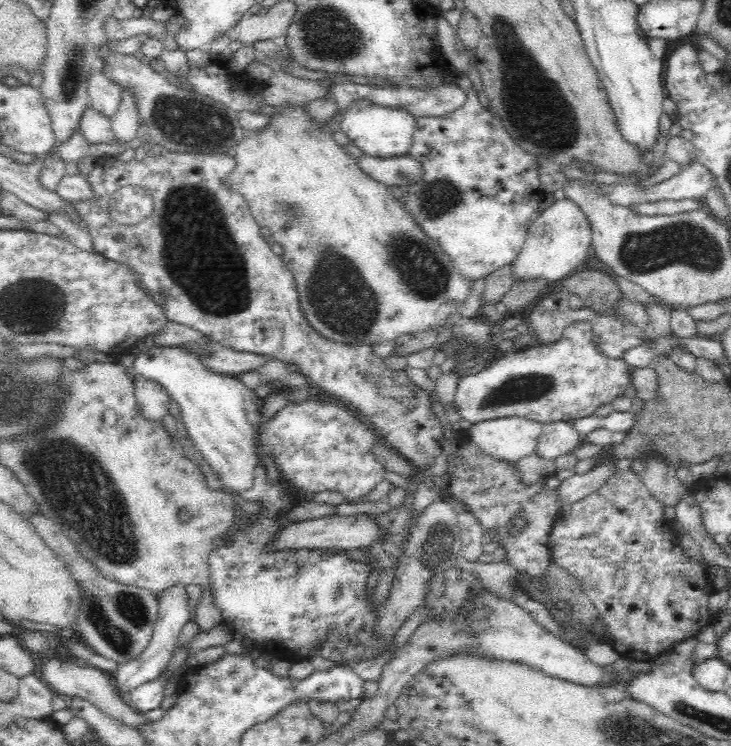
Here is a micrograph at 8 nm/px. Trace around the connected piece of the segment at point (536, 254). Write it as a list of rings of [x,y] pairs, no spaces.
[[[566,197],[562,200],[556,199],[530,226],[520,254],[510,264],[514,271],[514,280],[544,278],[546,282],[561,281],[584,266],[590,245],[592,245],[591,225],[578,203]]]

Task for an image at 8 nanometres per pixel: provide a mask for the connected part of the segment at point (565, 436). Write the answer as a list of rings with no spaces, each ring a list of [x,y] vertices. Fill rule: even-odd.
[[[543,423],[535,452],[546,459],[555,460],[558,456],[575,452],[580,445],[580,433],[574,429],[573,423]]]

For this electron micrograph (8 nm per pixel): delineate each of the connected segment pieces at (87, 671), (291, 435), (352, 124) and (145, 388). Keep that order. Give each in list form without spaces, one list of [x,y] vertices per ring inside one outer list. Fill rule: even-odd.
[[[52,658],[42,666],[41,677],[48,683],[48,686],[60,696],[78,697],[87,700],[94,704],[96,709],[100,710],[104,715],[112,717],[130,728],[140,729],[151,724],[151,721],[146,718],[141,711],[133,709],[128,698],[116,691],[116,686],[113,684],[113,675],[108,672],[98,669],[98,667],[80,663],[78,661],[62,662]]]
[[[311,397],[304,402],[290,402],[267,422],[260,420],[258,424],[258,438],[256,438],[256,449],[258,455],[265,460],[267,456],[274,461],[282,473],[282,478],[292,482],[296,486],[298,496],[310,497],[317,492],[325,490],[338,491],[346,498],[348,503],[360,502],[359,500],[383,482],[385,468],[376,460],[372,454],[371,446],[382,442],[378,433],[370,427],[350,407],[332,400],[322,400],[319,397]]]
[[[358,100],[344,110],[340,130],[350,139],[350,143],[362,150],[364,155],[390,158],[390,156],[402,156],[409,153],[415,125],[416,117],[406,110],[379,106],[368,100]]]
[[[134,375],[135,397],[142,417],[160,421],[168,414],[169,394],[160,383]]]

